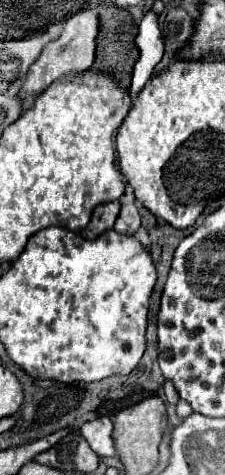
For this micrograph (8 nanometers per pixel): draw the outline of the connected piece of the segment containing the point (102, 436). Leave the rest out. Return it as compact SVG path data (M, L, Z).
M102 416L102 418L90 420L90 422L86 422L82 426L82 434L84 434L86 442L102 458L104 456L116 456L112 430L114 430L114 422L112 422L110 416Z

